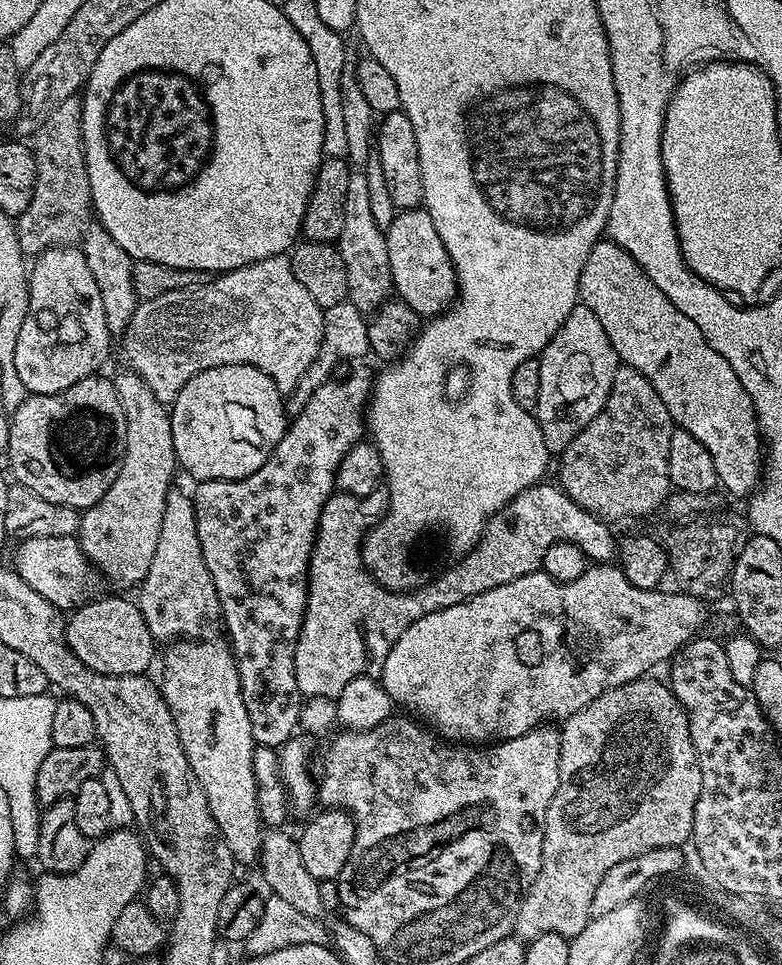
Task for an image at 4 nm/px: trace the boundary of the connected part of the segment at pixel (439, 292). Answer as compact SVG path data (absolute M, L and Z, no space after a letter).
M423 207L397 211L394 222L386 230L386 246L395 295L422 318L435 318L447 312L458 296L456 271L428 211Z

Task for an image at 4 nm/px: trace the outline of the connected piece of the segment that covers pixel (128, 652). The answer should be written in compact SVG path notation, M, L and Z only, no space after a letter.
M127 595L104 596L93 598L77 607L75 611L67 617L64 625L64 637L70 646L72 653L90 670L98 674L110 674L111 676L143 676L152 664L152 655L158 652L157 641L152 639L150 628L146 626L146 618L142 618L142 610L135 599L127 600Z

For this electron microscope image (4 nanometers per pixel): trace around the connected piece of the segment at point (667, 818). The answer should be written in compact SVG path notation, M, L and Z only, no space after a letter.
M641 678L631 680L629 684L618 686L614 690L606 690L594 702L590 702L582 710L559 725L560 733L560 781L558 790L550 802L550 810L546 810L546 826L544 827L544 841L542 842L542 866L538 878L524 895L522 906L516 915L515 935L521 941L527 942L538 938L542 934L562 934L569 938L582 934L582 930L590 919L590 902L594 899L594 890L598 890L598 882L602 882L606 870L618 866L628 858L634 858L646 850L655 848L680 848L689 843L694 826L694 806L698 802L698 794L702 790L702 774L698 770L698 762L694 754L694 746L690 742L690 726L688 715L678 698L672 693L671 687L663 679Z

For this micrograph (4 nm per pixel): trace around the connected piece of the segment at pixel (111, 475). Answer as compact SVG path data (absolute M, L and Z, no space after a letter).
M104 374L82 378L82 382L74 382L74 386L70 386L58 394L25 395L22 406L18 406L18 410L11 412L8 429L10 438L8 439L6 459L8 459L9 466L12 467L11 475L14 477L15 483L34 490L34 494L38 494L38 498L46 498L46 502L58 502L62 506L83 510L94 506L94 502L98 502L102 498L102 494L106 494L106 490L110 490L114 478L118 478L118 470L122 466L124 447L126 446L126 414L122 414L122 406L118 402L115 383L109 377L107 380Z

